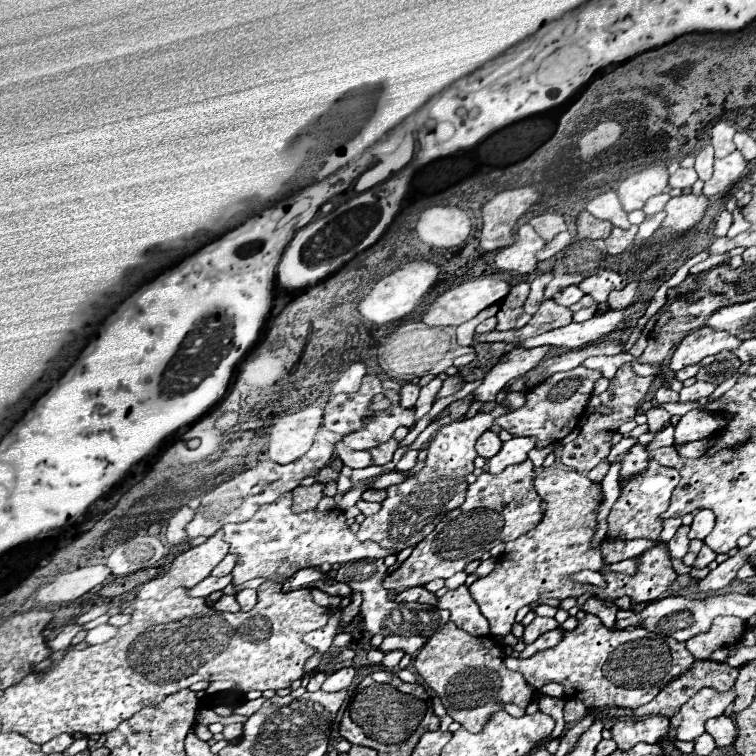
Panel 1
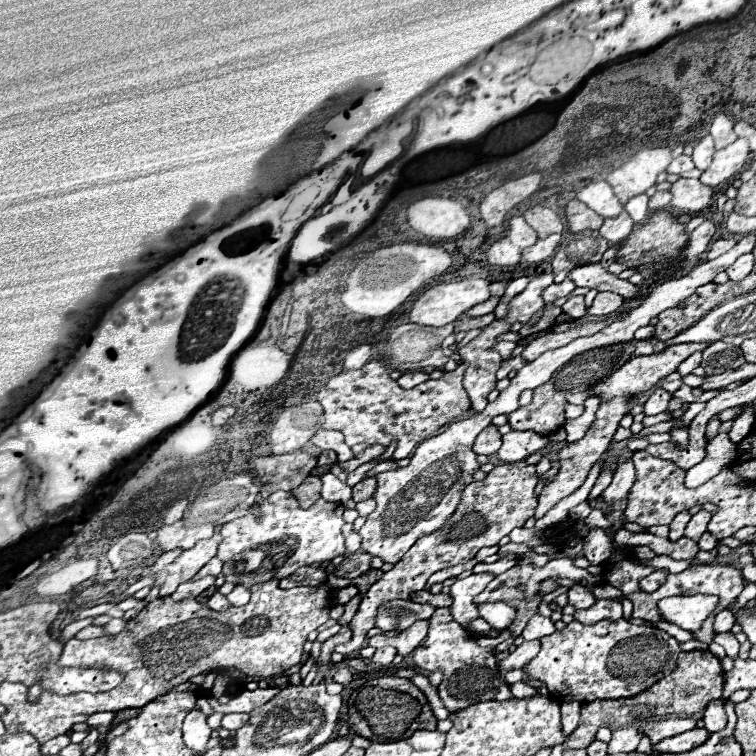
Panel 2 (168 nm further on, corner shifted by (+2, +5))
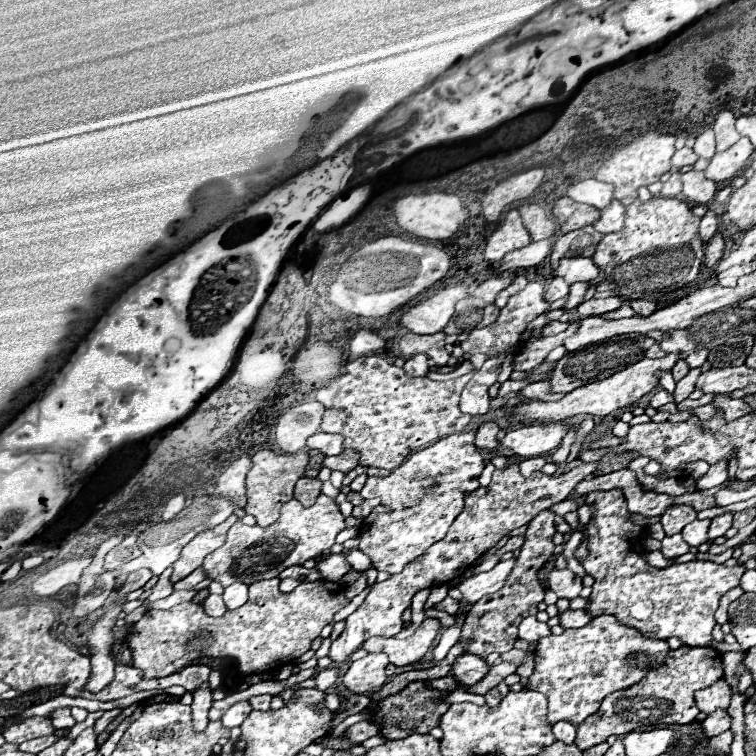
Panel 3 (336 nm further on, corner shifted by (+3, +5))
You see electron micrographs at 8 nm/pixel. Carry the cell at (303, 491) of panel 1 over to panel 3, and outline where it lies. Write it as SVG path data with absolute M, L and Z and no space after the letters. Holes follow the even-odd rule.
M301 477L295 485L295 499L303 505L303 507L311 507L315 503L315 499L321 493L321 481L319 479L309 479L309 477Z

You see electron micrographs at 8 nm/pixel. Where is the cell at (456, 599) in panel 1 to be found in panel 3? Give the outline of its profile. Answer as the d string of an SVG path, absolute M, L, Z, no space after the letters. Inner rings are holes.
M507 559L507 561L499 561L491 571L485 573L477 573L473 577L467 577L461 585L459 591L463 593L463 599L459 601L459 615L465 615L467 609L477 603L481 597L499 591L507 579L507 575L513 569L515 559Z

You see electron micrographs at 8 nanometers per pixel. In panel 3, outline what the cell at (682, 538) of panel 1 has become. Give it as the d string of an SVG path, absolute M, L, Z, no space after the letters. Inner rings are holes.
M673 505L669 507L663 517L661 517L661 523L663 523L663 529L667 535L675 535L675 533L681 533L683 527L687 523L691 523L695 519L695 509L689 507L689 505Z

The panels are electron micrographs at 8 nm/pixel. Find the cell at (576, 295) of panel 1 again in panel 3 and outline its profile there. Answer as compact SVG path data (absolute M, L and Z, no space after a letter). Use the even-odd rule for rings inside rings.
M553 277L553 281L547 285L545 299L547 299L549 303L553 303L553 301L557 301L557 299L563 299L567 293L569 293L569 283L567 283L565 279Z

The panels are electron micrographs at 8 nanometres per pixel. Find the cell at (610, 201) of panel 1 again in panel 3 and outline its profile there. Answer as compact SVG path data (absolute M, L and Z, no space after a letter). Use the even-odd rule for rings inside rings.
M585 179L569 187L567 197L577 203L587 203L597 209L605 209L613 201L613 187L597 179Z

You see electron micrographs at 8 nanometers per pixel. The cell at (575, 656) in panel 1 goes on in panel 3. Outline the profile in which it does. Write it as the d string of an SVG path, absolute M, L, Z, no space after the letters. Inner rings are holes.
M599 615L581 629L565 629L561 635L539 639L533 655L535 671L527 681L527 689L539 691L549 699L549 723L567 719L579 725L599 709L609 693L633 687L647 677L647 671L661 667L667 653L667 641L647 639L641 631L619 623L613 615Z

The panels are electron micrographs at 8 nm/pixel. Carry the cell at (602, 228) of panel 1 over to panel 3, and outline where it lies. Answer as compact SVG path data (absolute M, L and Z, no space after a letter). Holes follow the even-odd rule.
M561 197L555 203L553 215L561 225L561 233L569 233L573 229L581 229L585 225L593 225L595 221L599 221L599 211L595 207L575 203L569 197Z

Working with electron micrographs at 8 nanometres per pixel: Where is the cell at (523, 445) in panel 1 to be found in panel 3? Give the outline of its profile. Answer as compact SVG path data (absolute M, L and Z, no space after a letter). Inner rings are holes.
M567 423L529 425L529 427L507 431L507 435L501 439L501 445L507 447L517 457L523 457L523 459L537 457L559 447L567 431L569 431Z

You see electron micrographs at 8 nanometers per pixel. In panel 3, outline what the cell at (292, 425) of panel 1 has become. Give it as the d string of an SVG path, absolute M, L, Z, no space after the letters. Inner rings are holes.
M309 401L287 409L277 419L277 427L275 427L275 441L281 453L303 451L307 439L319 429L323 411L325 409L319 401Z

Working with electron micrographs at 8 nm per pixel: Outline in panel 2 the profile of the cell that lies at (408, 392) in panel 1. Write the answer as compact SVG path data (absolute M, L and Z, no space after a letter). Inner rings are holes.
M406 371L406 373L402 373L402 377L398 379L398 385L400 385L402 389L412 389L412 387L420 385L420 383L426 381L426 379L430 379L430 375L428 375L426 371Z

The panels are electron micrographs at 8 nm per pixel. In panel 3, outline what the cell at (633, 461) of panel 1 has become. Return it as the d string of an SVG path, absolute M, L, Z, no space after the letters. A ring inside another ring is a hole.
M609 489L609 491L593 491L587 495L587 503L593 509L593 527L597 533L591 533L589 539L589 557L581 561L581 565L585 567L587 575L591 575L595 579L593 583L593 591L591 591L591 603L589 603L589 611L593 615L603 615L603 613L611 613L615 615L621 623L627 623L629 627L639 629L645 637L653 637L653 639L669 639L669 637L679 637L685 645L689 647L709 647L713 643L713 627L715 617L713 613L719 607L719 599L733 587L739 585L745 567L743 565L735 565L735 567L727 567L727 565L719 565L713 561L689 561L689 563L673 563L665 569L657 569L651 567L645 557L643 557L643 543L641 537L645 533L643 527L635 525L629 519L629 511L627 511L627 501L623 497L621 489Z

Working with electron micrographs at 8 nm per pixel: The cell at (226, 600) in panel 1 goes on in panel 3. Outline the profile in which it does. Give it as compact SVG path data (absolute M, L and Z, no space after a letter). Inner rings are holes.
M209 595L209 597L205 599L203 607L205 607L205 613L211 615L211 617L221 617L221 615L227 611L221 595Z

